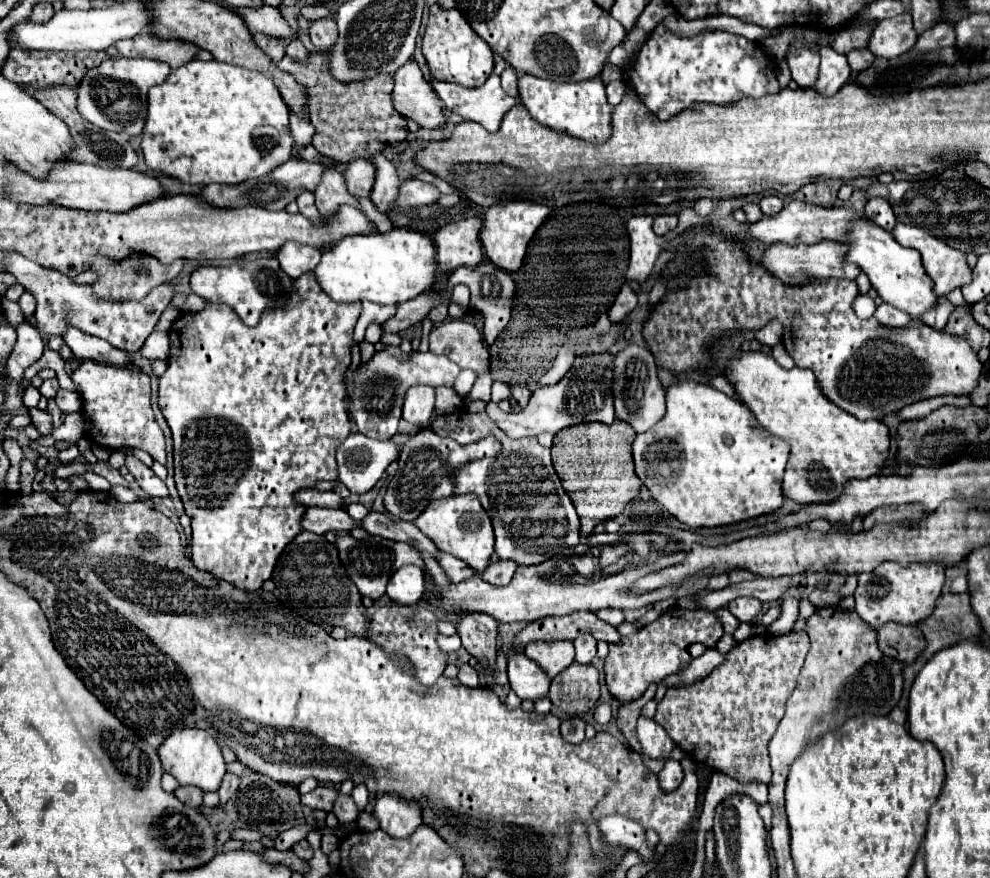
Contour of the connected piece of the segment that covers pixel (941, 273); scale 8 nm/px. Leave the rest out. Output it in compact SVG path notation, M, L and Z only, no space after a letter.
M897 222L895 230L893 230L891 234L893 234L893 238L895 238L901 246L905 246L905 248L915 248L915 250L921 252L921 256L923 256L923 266L925 266L929 278L931 278L933 284L935 284L935 294L937 294L937 296L945 296L945 294L949 294L951 290L961 288L961 286L965 286L965 284L971 282L971 274L973 274L973 272L971 272L971 268L967 266L967 256L965 256L963 252L947 246L945 242L941 242L941 240L935 238L935 236L931 236L929 232L919 230L919 228L915 228L915 226L907 226L907 224L903 224L903 222Z

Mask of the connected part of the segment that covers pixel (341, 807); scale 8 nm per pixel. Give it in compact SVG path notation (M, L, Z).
M339 794L337 802L335 802L335 808L333 808L333 814L339 818L341 824L345 824L345 822L355 822L357 816L361 814L361 810L355 806L351 796Z

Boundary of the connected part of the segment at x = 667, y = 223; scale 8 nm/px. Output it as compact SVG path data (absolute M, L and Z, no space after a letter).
M657 216L657 218L653 220L653 230L655 230L655 234L659 234L659 236L667 234L667 232L673 230L675 226L677 226L677 216Z

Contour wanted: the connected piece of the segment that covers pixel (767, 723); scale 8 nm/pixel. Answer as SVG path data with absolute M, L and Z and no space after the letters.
M789 632L785 636L751 636L749 640L737 644L729 654L727 660L715 668L707 678L693 682L689 686L673 688L659 704L655 720L665 726L667 734L673 742L695 762L707 764L739 782L759 780L769 784L771 768L765 762L765 746L767 740L773 738L781 718L785 716L785 704L795 690L795 680L803 666L803 660L809 652L809 638L801 632Z

